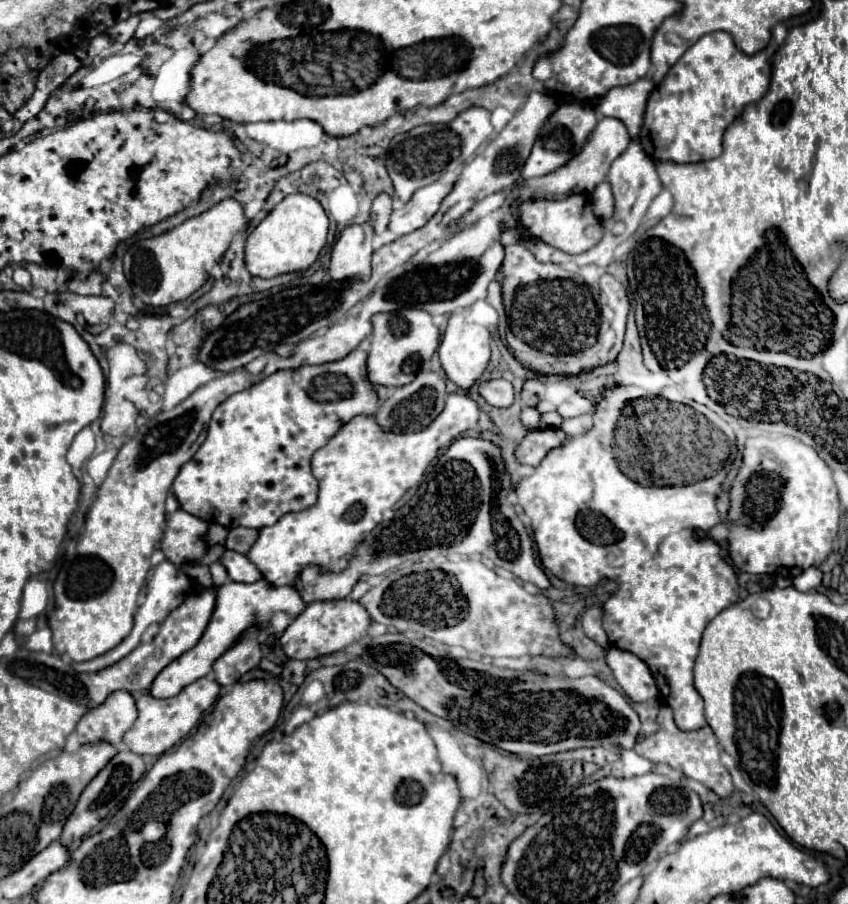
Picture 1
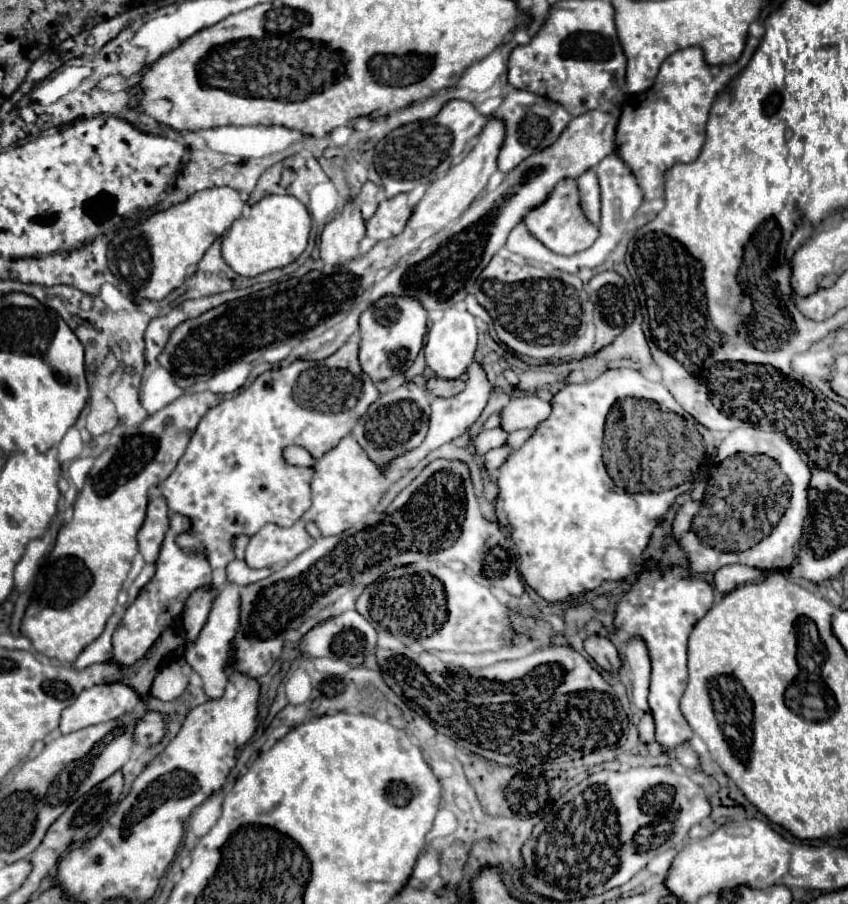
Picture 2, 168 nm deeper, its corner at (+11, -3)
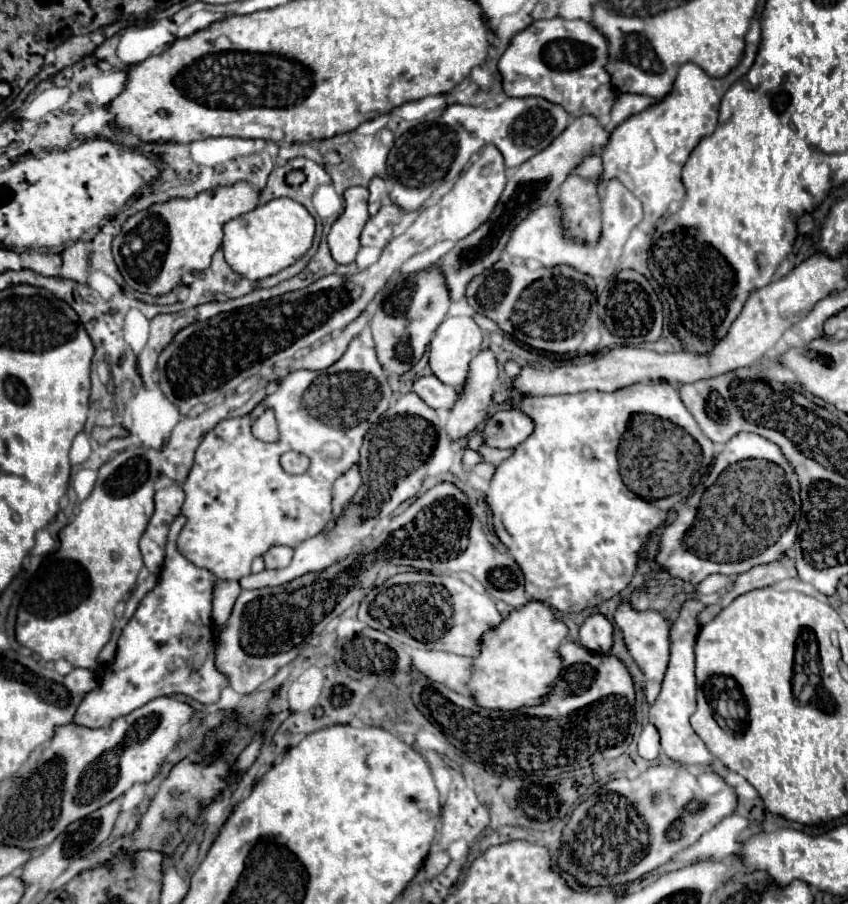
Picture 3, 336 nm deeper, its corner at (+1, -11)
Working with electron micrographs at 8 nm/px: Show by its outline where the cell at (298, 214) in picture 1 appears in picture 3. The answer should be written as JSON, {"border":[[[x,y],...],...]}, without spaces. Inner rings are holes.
{"border":[[[274,199],[224,225],[222,251],[226,263],[250,281],[280,273],[302,259],[314,241],[314,217],[294,199]]]}

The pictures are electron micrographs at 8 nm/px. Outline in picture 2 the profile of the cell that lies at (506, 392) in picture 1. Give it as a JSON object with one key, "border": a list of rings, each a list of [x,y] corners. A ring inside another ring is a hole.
{"border":[[[428,377],[424,389],[434,397],[452,397],[464,389],[464,381],[460,381],[460,379],[446,381],[440,377]]]}

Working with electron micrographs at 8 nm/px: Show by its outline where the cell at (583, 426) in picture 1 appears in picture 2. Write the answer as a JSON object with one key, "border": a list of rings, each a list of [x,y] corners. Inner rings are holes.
{"border":[[[520,429],[520,431],[514,431],[514,433],[510,433],[508,435],[508,439],[506,439],[506,445],[510,447],[510,449],[518,449],[528,437],[532,435],[532,431],[528,431],[528,429]]]}

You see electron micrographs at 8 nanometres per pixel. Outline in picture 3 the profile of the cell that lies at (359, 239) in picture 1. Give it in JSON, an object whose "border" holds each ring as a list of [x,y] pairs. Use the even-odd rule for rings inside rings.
{"border":[[[350,187],[344,193],[346,209],[334,221],[328,233],[328,245],[336,263],[348,265],[356,259],[360,251],[360,233],[370,219],[368,215],[368,189],[364,187]]]}

